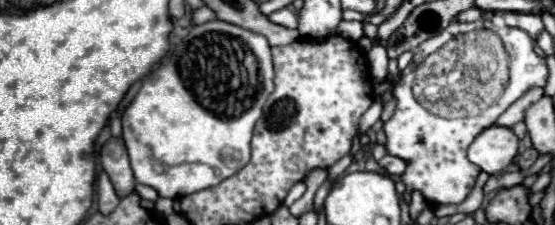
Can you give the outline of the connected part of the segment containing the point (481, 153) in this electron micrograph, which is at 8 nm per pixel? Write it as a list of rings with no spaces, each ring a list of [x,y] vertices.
[[[488,127],[470,145],[468,159],[484,173],[504,171],[518,153],[518,137],[508,127]]]

